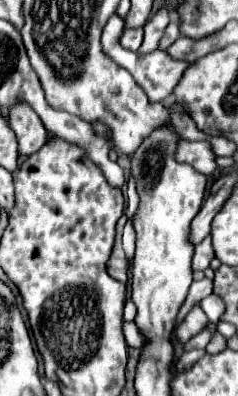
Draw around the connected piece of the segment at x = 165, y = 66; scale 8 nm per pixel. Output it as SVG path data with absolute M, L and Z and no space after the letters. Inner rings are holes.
M112 16L108 20L108 24L104 26L104 32L102 32L102 50L104 50L104 54L110 56L118 66L126 68L134 76L136 84L148 94L150 100L162 102L164 98L168 98L172 94L172 90L176 88L176 84L180 82L180 78L184 76L184 72L190 66L190 62L186 62L186 60L174 60L164 50L156 50L156 52L152 52L152 54L148 54L144 58L138 58L136 52L130 52L130 50L122 48L120 34L122 34L122 20L118 16Z

